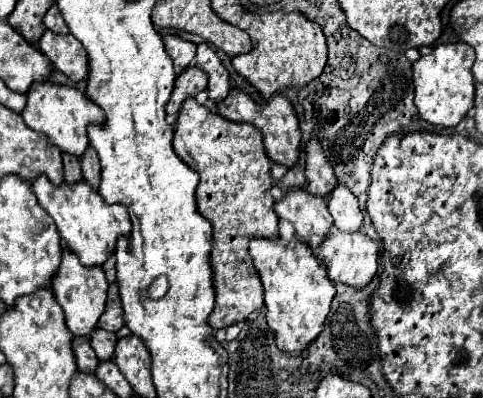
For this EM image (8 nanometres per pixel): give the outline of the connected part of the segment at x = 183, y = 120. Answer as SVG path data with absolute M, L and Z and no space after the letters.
M187 99L177 115L175 123L175 137L173 147L175 153L187 163L191 169L195 169L201 177L197 185L197 209L199 213L211 221L213 225L213 251L211 251L211 263L215 273L215 309L209 315L209 325L213 329L223 329L229 325L235 325L243 319L247 319L249 313L259 311L263 307L263 285L259 279L259 273L255 271L255 265L249 255L249 241L251 237L279 237L279 217L273 209L273 197L271 197L271 159L267 159L267 153L263 151L263 135L249 125L249 123L231 123L219 115L213 115L207 107L199 105L195 99Z

